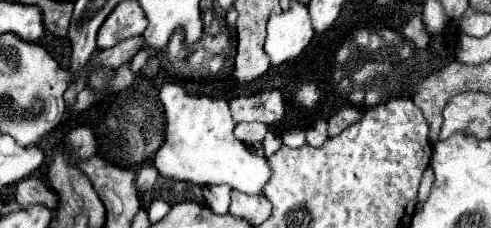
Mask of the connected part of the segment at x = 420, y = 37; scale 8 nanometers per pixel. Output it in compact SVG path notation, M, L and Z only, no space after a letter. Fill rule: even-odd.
M411 18L405 26L405 32L403 32L417 48L425 48L425 40L429 40L429 32L425 30L425 24L421 18Z

